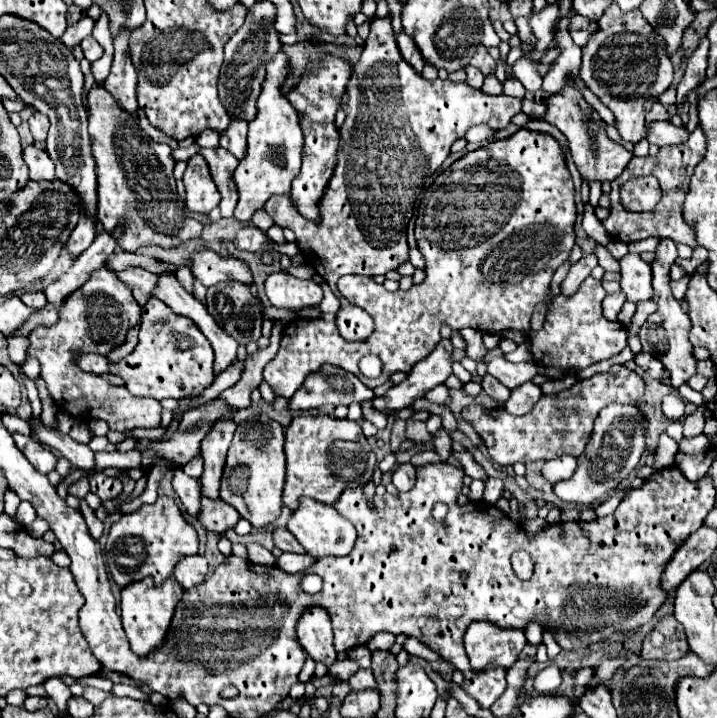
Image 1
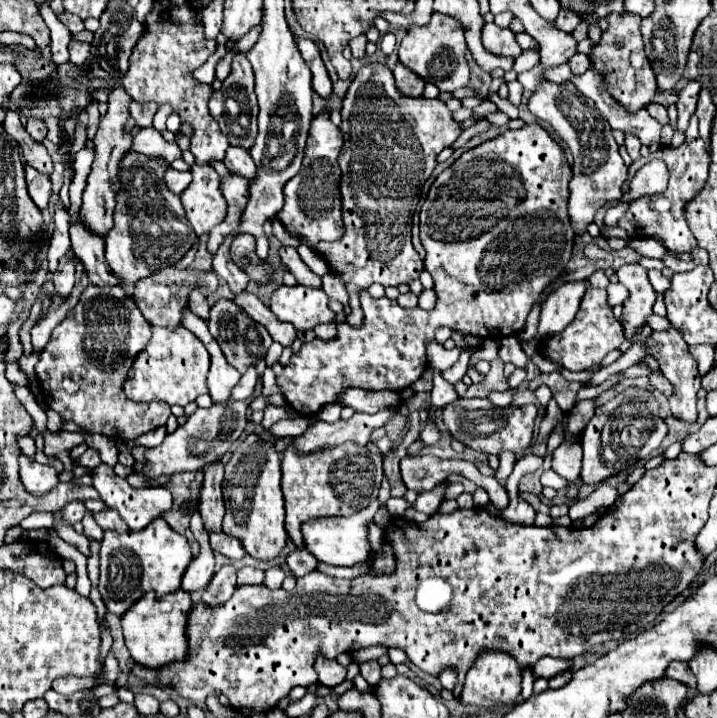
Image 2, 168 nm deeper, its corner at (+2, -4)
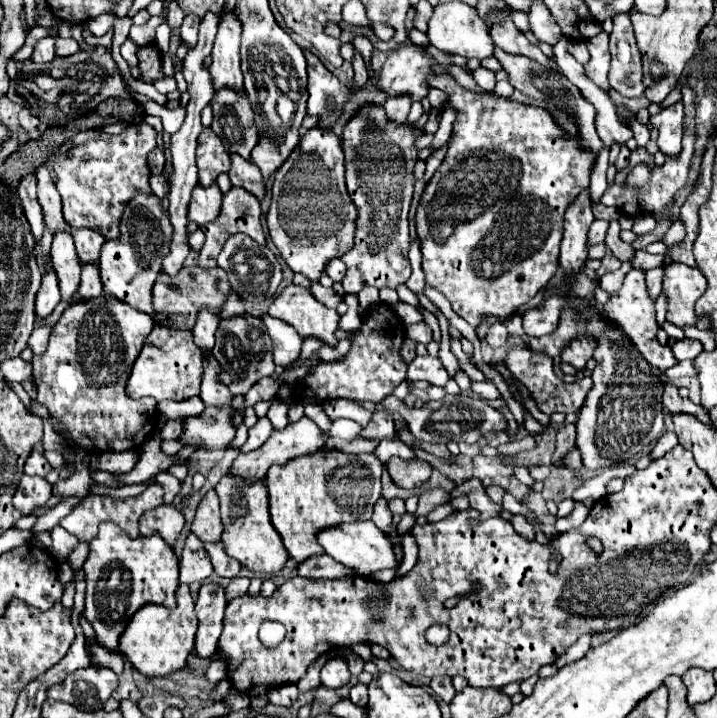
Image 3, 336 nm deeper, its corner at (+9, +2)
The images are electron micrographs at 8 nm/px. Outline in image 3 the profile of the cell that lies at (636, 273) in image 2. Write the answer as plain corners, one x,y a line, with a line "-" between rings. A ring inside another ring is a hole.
631,269
627,275
625,275
625,281
623,281
623,287
617,295
611,297
611,301
603,307
605,309
605,315
611,315
611,319
615,319
615,323
619,323
619,327
623,327
623,333
631,339
631,343
639,349
639,353
659,371
665,371
667,367
673,367
677,361
671,353
669,347
663,347
657,343
655,335
659,331
657,327
657,321
655,321
655,307
653,307
653,301
647,293
647,287
645,287
645,273
639,271
639,269

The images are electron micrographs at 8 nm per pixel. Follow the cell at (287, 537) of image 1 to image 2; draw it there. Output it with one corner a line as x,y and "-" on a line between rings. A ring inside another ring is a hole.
296,549
294,553
290,553
290,555
286,557
286,569
288,569
294,577
302,577
302,575
314,571
316,567
318,567
318,559
312,557
312,553
306,551
306,549
304,549
304,551

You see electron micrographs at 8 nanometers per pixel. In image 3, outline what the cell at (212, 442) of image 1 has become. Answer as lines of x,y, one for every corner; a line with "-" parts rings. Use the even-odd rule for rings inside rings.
213,489
203,495
203,499
195,511
191,531
201,541
219,541
221,539
223,525
221,525
221,517
219,517
219,497

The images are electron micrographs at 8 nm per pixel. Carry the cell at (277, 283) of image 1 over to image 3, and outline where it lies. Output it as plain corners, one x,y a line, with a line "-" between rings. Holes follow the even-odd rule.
287,285
271,303
269,315
277,317
291,327
301,337
319,337
327,345
335,345
335,329
339,313
321,305
309,289
299,285

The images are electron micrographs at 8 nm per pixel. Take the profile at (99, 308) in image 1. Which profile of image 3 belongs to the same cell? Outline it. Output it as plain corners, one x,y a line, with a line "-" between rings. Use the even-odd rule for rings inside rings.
113,295
79,299
67,307
53,327
47,351
31,359
37,399
49,409
51,417
63,423
73,447
89,453
135,451
153,433
157,401
152,397
134,400
125,395
131,367
153,325
149,315
119,303

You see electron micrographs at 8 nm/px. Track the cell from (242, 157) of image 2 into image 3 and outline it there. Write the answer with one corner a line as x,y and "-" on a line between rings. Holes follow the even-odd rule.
231,155
229,177
235,187
243,187
249,193
253,193
257,199
263,199
265,183
263,183
259,167
255,167
251,161
243,159
241,155

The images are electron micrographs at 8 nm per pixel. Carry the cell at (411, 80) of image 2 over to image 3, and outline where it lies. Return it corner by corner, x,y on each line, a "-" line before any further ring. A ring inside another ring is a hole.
391,95
385,101
387,117
393,119
395,123
403,123
409,115
409,109
411,109
411,95

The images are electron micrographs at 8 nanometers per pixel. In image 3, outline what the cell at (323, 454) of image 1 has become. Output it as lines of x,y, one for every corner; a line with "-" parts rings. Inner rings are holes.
333,449
291,459
287,465
273,465
267,471
271,523
297,563
323,553
315,541
317,531
347,521
371,519
373,505
381,495
381,467
375,453
361,453
359,459
359,455

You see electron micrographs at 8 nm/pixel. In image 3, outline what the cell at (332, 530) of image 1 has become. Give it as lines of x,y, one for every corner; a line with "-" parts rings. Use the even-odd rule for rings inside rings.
355,521
355,523
341,523
339,527
327,527
327,531
319,531
317,543
325,549
329,557
343,563
345,567
357,569
357,575
363,577
369,577
373,571
397,565
391,541
385,539
385,535
375,527
373,521

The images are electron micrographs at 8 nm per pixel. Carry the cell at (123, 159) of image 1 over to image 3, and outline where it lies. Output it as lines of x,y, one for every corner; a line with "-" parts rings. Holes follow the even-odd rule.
137,191
135,199
127,203
127,211
123,211
119,231
121,237
105,241
101,249
99,271
101,271
103,291
143,313
153,315
151,287
161,271
161,261
163,255
167,255
167,243
171,243
171,235
173,235
167,209
163,207
157,195
153,193
143,195
143,191

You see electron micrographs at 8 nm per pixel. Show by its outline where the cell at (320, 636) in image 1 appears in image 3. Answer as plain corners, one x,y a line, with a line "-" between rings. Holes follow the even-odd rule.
327,661
321,669
321,683
325,687
331,687
331,689
337,689
341,685
347,685
351,679
349,675
349,669
347,669
347,663
345,661

